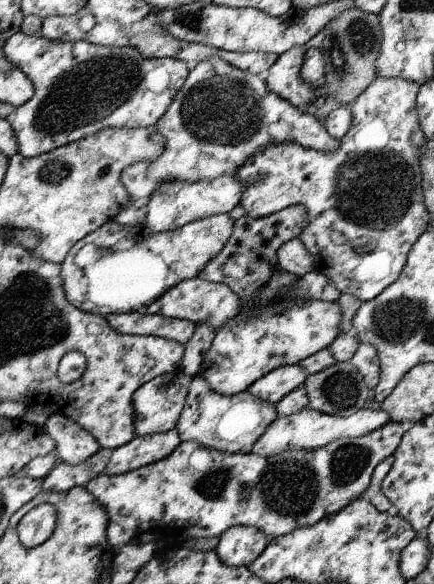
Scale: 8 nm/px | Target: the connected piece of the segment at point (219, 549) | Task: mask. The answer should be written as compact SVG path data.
M232 526L219 536L215 550L231 566L248 566L268 546L268 534L254 526Z

